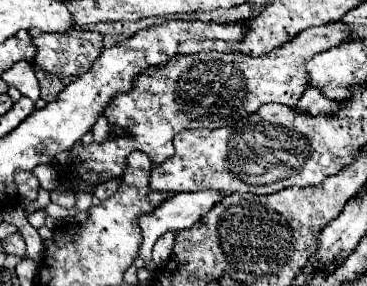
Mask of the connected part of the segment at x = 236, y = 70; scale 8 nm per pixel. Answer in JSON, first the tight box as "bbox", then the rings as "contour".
{"bbox":[71,23,349,183],"contour":[[[327,23],[309,27],[297,35],[297,39],[285,43],[277,51],[261,57],[249,57],[241,53],[191,53],[175,55],[169,67],[161,71],[149,71],[137,79],[137,87],[125,95],[117,95],[107,107],[107,119],[127,131],[127,137],[109,137],[103,145],[91,143],[89,147],[75,145],[71,157],[79,161],[79,179],[87,183],[99,183],[105,179],[121,177],[127,165],[127,157],[133,151],[149,155],[153,167],[161,165],[173,155],[173,137],[185,129],[219,129],[237,119],[255,113],[265,103],[295,105],[307,83],[309,75],[305,63],[331,47],[349,39],[349,27],[345,23]]]}

